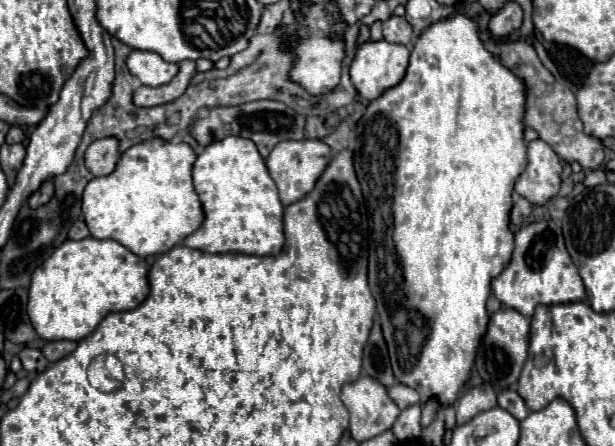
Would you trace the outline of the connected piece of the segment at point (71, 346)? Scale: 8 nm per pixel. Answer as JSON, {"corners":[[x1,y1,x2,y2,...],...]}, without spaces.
{"corners":[[52,341,42,347,42,353,50,363,54,363,54,361,66,357,68,353,72,353,76,349,76,345,78,345,76,341]]}

